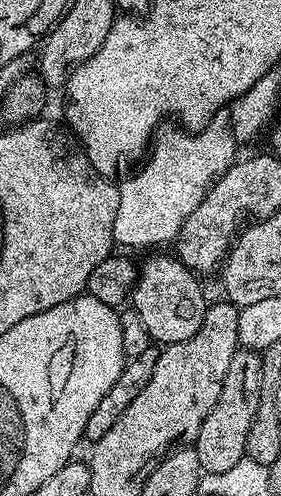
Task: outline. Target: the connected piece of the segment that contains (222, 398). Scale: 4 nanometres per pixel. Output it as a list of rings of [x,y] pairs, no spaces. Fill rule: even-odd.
[[[238,348],[235,359],[231,359],[231,367],[227,367],[227,375],[223,375],[223,391],[219,391],[215,407],[211,407],[207,419],[203,419],[195,442],[199,463],[205,473],[230,470],[235,463],[246,458],[247,431],[251,431],[255,411],[259,411],[262,391],[263,363],[260,352]]]

